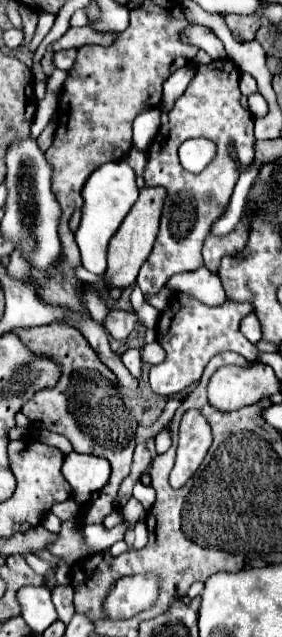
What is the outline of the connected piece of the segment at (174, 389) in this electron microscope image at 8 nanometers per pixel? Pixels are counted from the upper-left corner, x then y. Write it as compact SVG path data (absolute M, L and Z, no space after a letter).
M179 294L177 298L173 298L171 306L161 312L159 324L157 324L157 340L161 342L163 350L167 352L167 358L153 366L149 372L149 382L151 388L157 394L163 396L173 396L181 390L185 390L189 384L197 382L203 374L203 368L207 366L207 362L221 352L237 352L249 360L257 358L257 350L255 346L239 332L239 322L245 314L249 314L253 310L253 306L249 304L237 304L227 300L221 306L205 306L185 294Z

